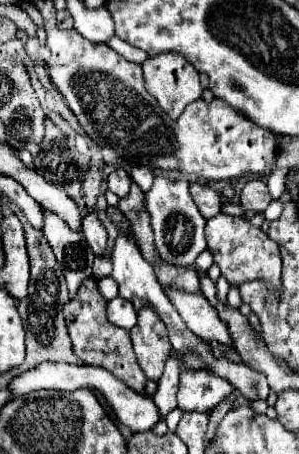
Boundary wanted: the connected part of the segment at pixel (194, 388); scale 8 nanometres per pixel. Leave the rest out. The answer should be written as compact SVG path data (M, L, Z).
M182 367L178 385L178 407L182 411L210 411L232 391L234 387L228 381L218 379L208 371Z

